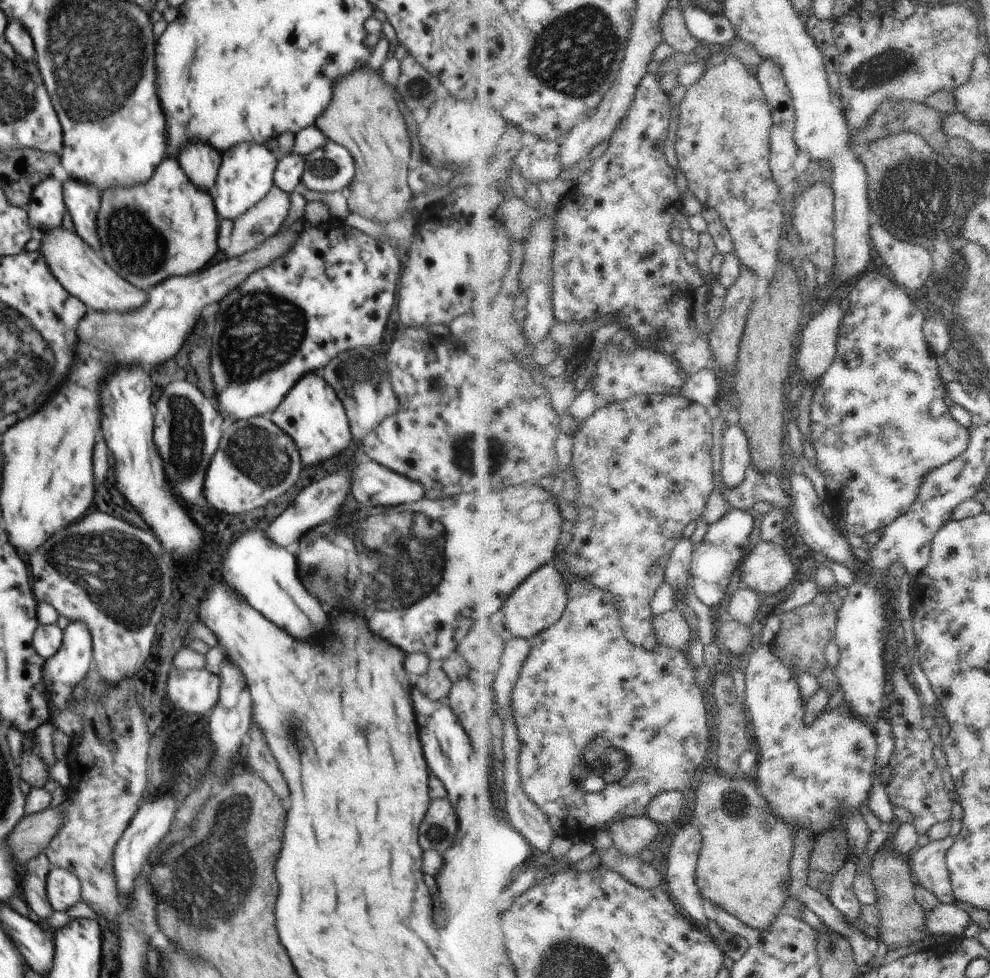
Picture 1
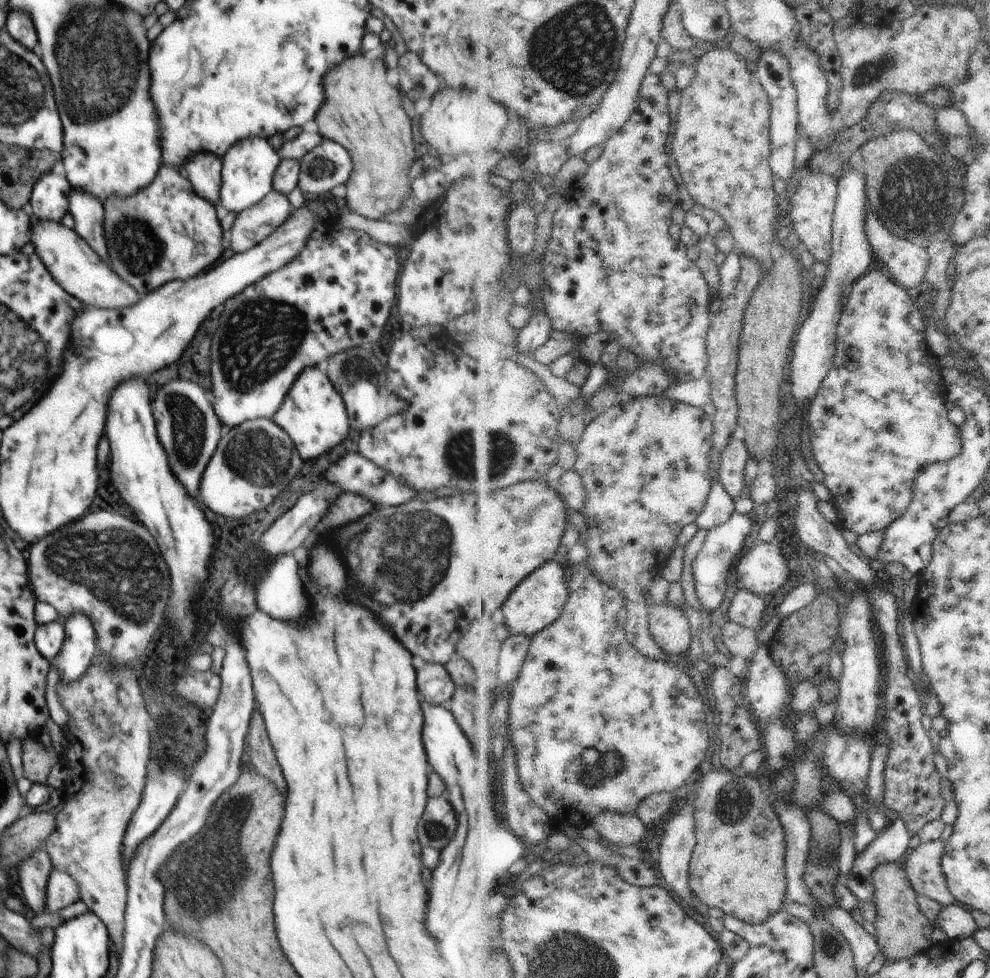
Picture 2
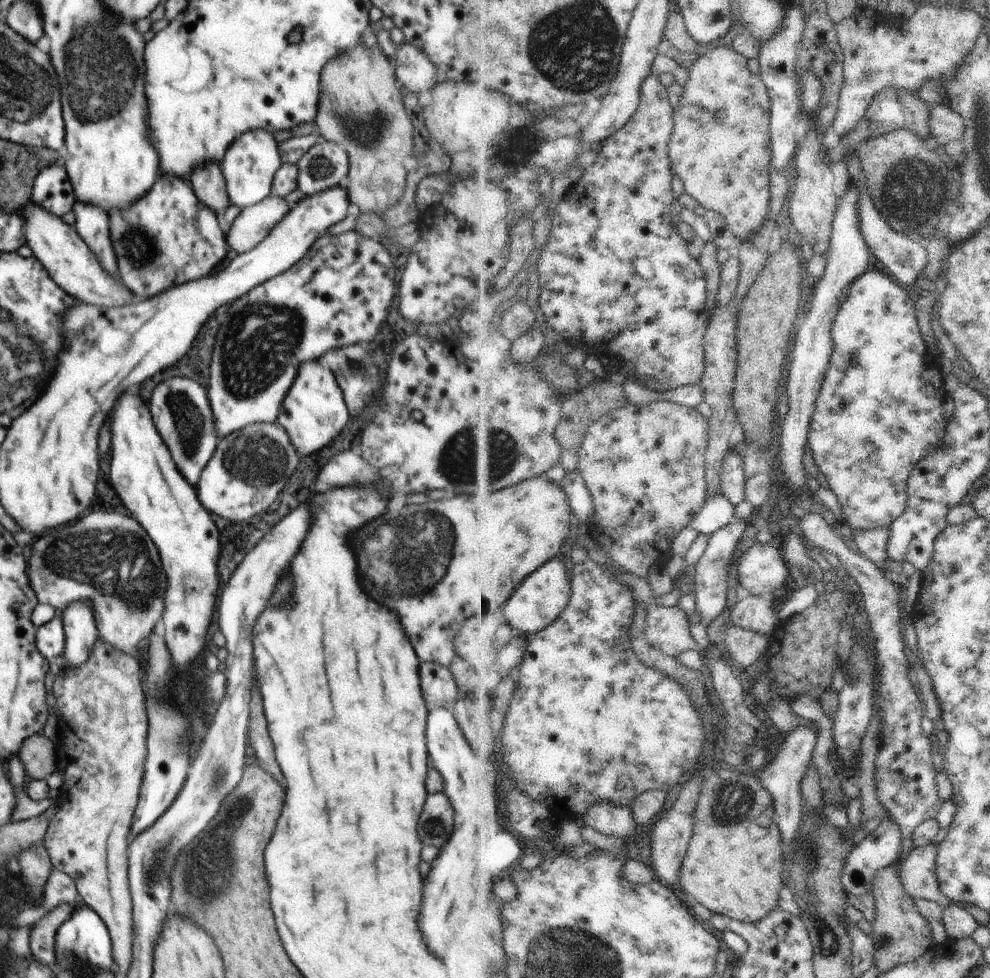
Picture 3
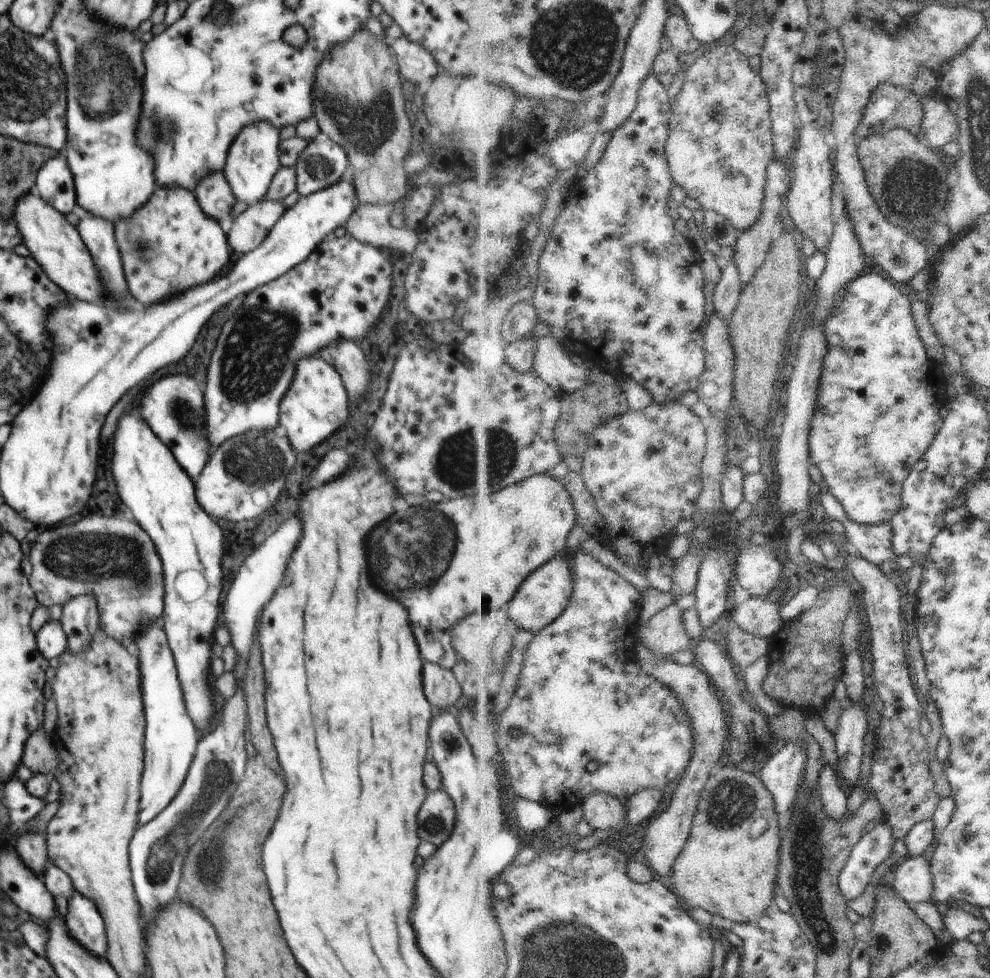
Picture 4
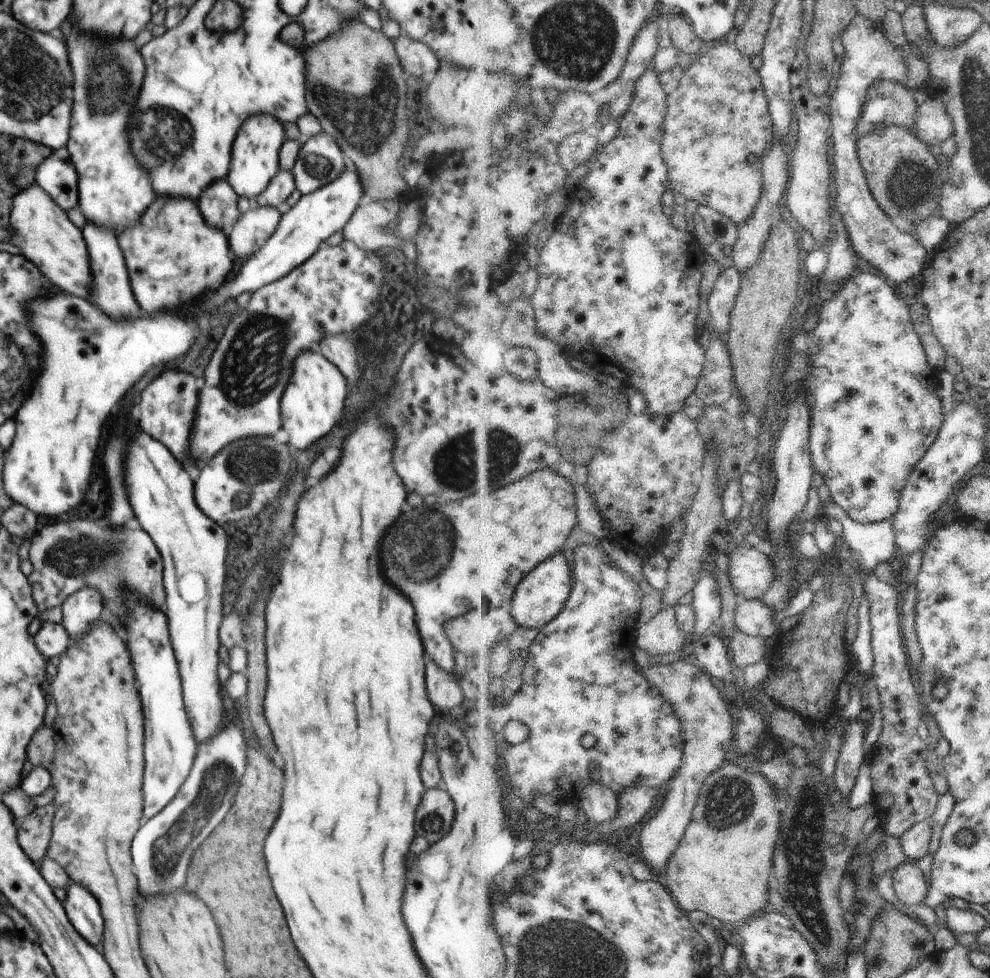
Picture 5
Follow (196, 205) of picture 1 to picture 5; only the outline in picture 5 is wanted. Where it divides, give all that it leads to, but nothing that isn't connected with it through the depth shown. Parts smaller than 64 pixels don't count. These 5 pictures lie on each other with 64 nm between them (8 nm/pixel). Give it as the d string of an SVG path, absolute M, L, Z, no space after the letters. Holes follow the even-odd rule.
M158 198L140 220L140 226L120 231L119 242L134 298L150 314L188 308L206 290L220 288L232 270L234 254L222 229L207 224L198 206L182 198Z

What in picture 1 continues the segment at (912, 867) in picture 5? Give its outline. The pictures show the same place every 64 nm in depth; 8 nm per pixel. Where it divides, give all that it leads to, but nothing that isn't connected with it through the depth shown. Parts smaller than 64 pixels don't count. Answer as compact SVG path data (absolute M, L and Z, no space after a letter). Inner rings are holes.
M949 836L940 840L930 841L912 853L913 879L915 884L926 888L938 898L940 903L956 903L950 871L946 864L949 846L954 844L955 837Z

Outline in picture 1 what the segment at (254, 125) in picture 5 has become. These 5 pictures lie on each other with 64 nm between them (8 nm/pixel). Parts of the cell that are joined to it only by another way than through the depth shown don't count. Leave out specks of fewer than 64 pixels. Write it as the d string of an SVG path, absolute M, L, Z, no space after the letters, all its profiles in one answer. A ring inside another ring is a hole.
M243 142L223 152L212 195L220 219L234 220L260 202L274 185L273 174L278 161L277 154L270 151L265 143Z

